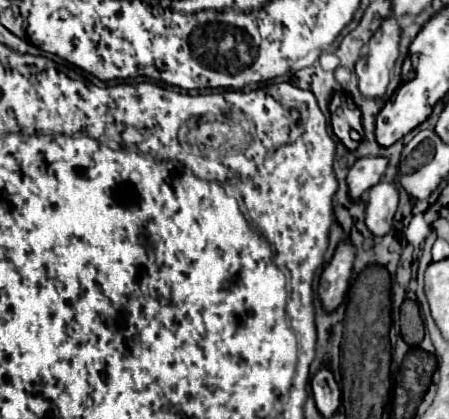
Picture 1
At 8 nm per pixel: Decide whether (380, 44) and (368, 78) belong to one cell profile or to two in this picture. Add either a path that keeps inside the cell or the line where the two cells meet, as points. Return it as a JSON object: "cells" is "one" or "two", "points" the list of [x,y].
{"cells":"one","points":[[377,61]]}

